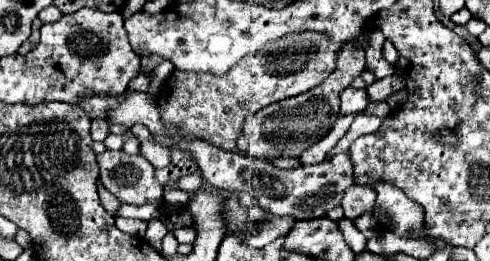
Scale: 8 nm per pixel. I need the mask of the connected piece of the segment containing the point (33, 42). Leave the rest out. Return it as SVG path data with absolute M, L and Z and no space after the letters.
M35 20L35 22L33 22L33 32L31 32L29 40L19 48L19 54L27 54L29 50L33 50L33 48L37 46L37 42L39 42L39 28L41 28L41 22Z

